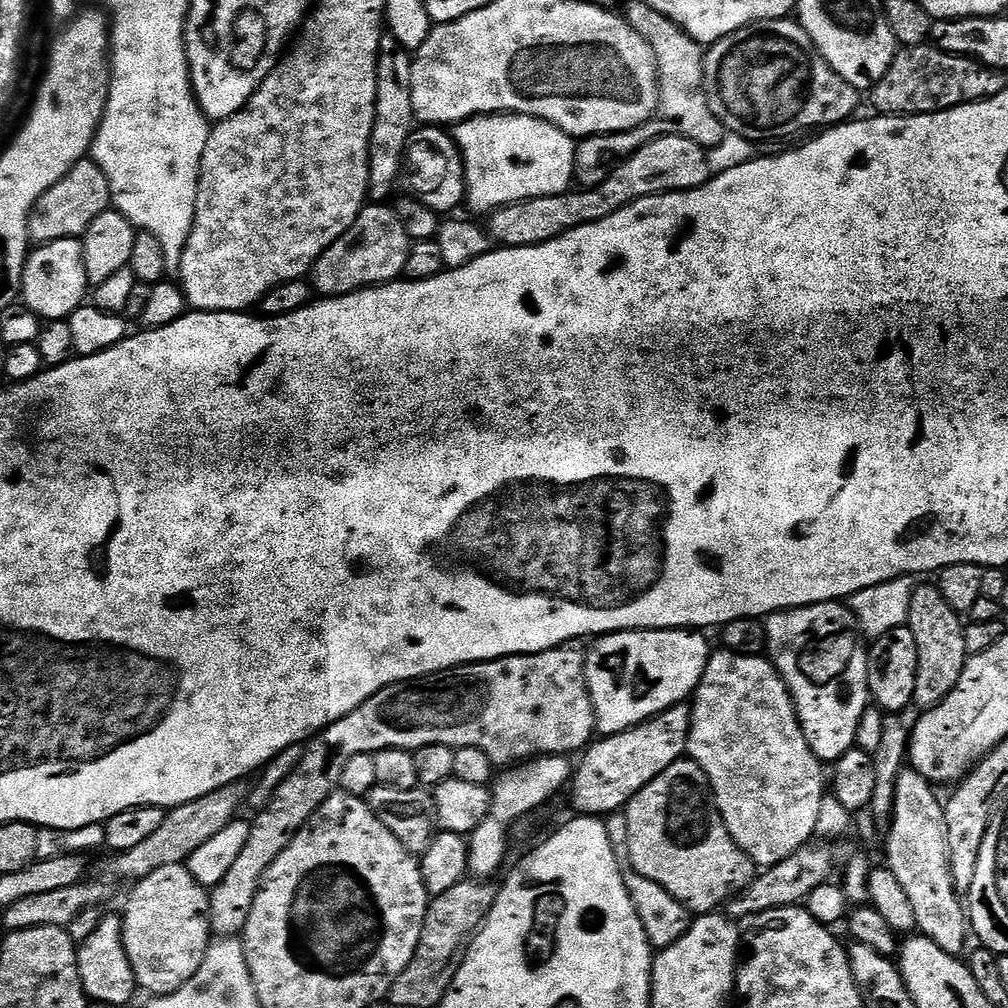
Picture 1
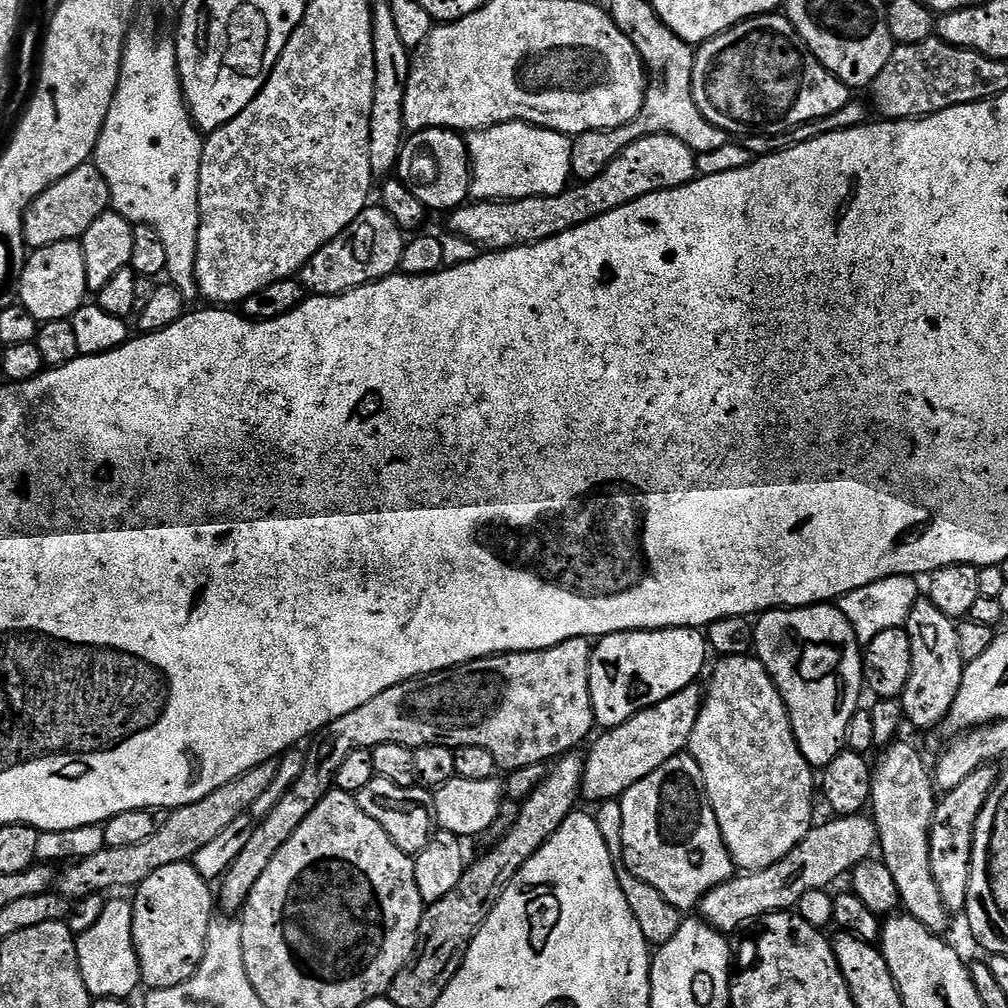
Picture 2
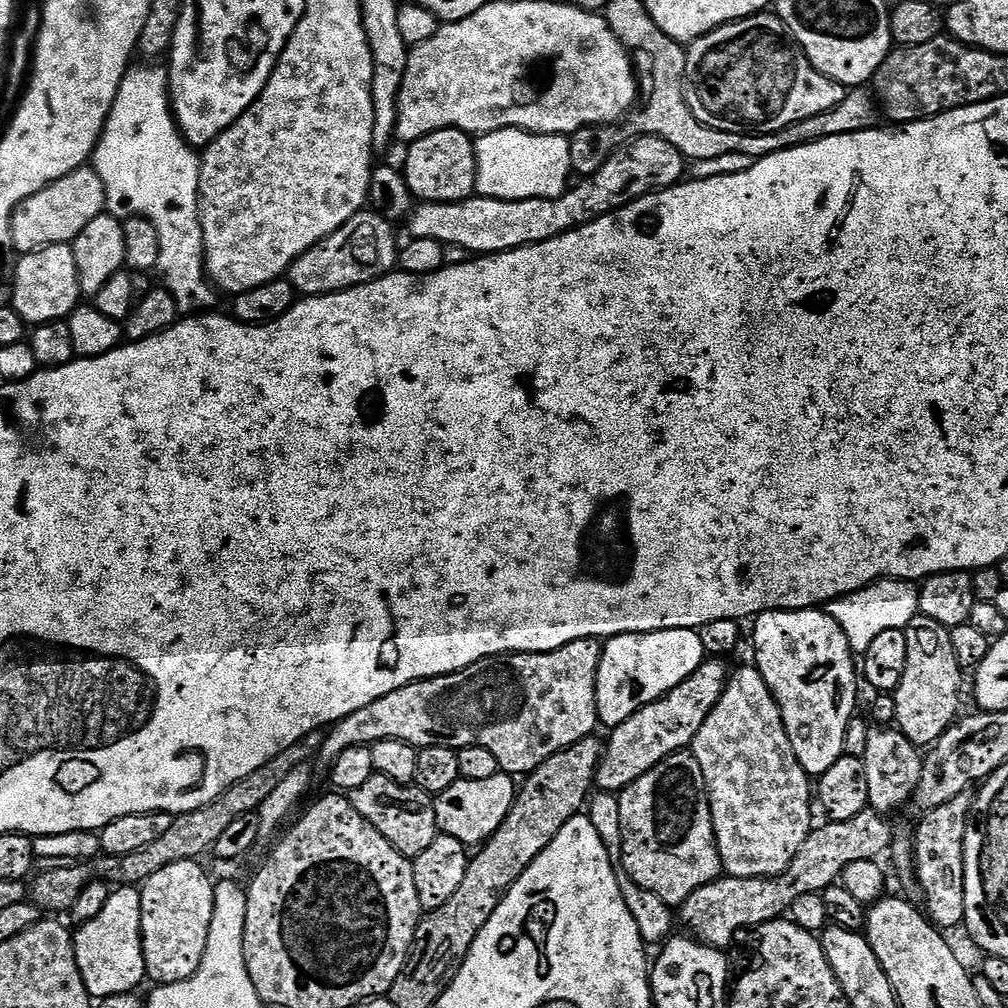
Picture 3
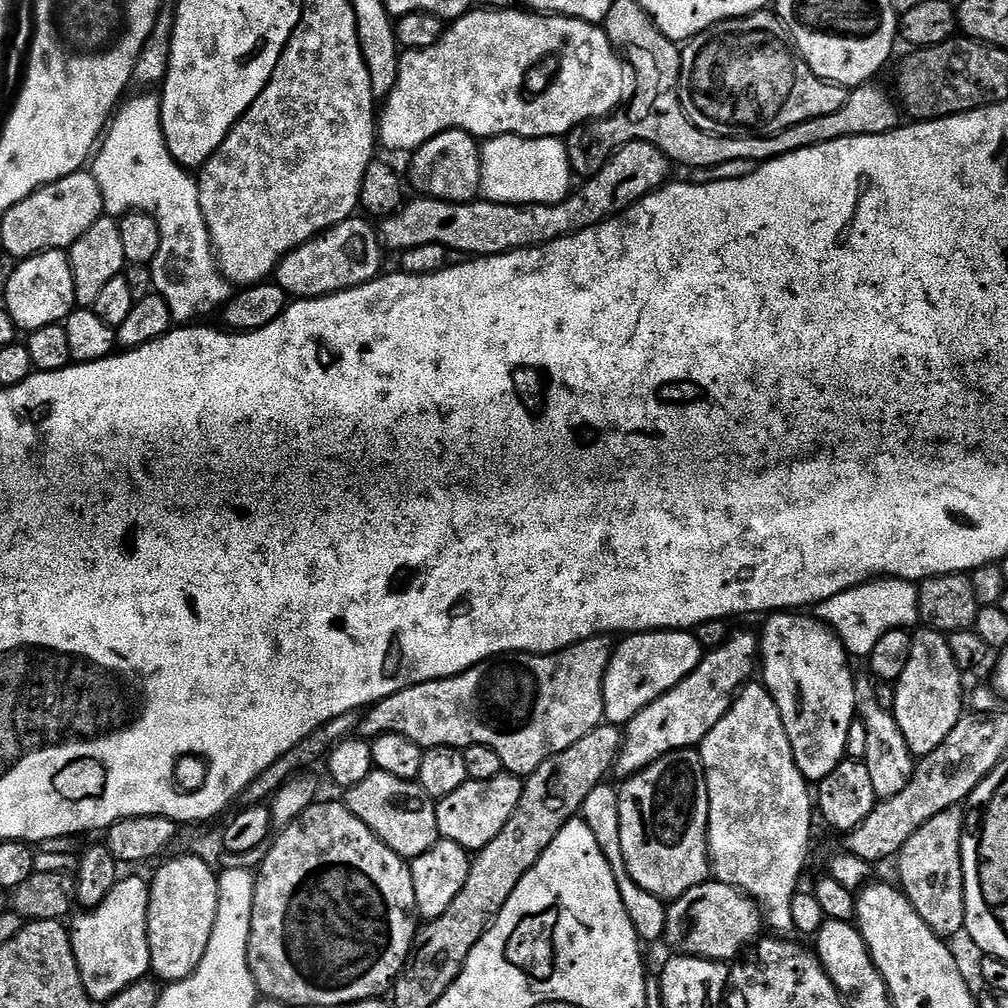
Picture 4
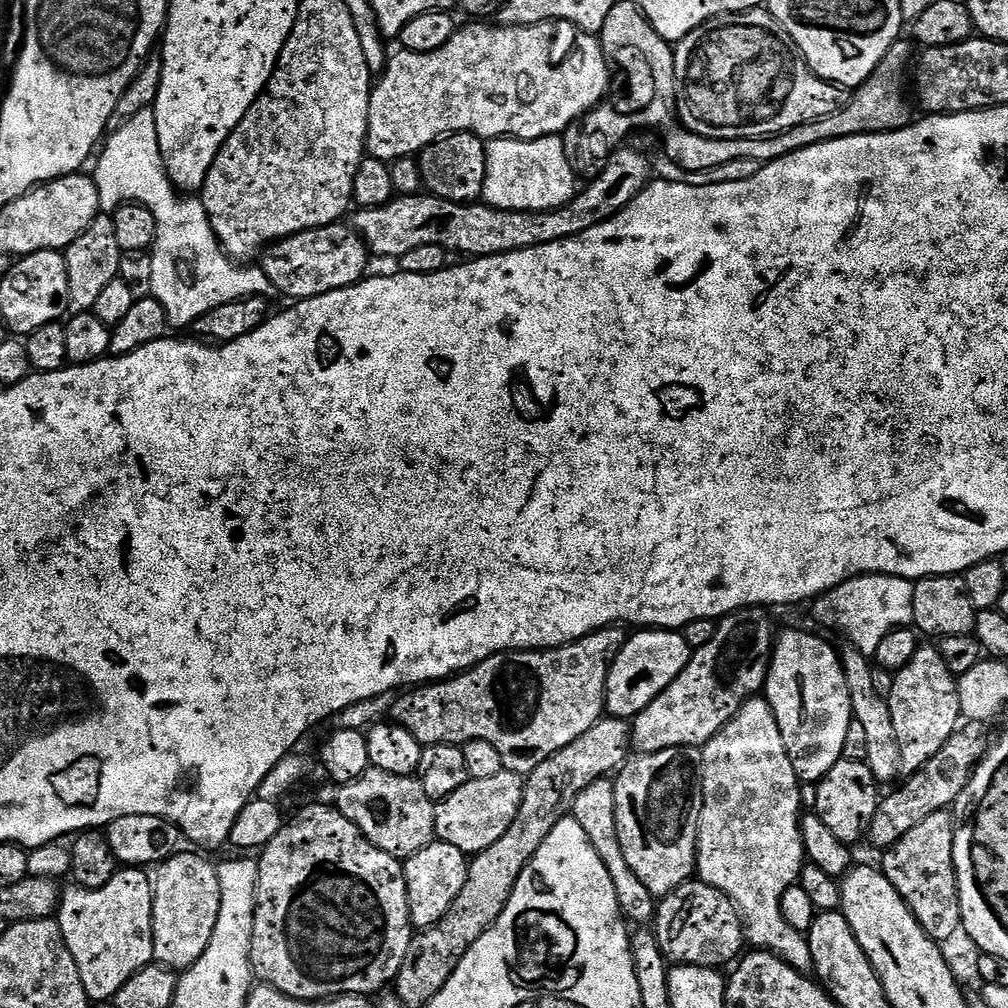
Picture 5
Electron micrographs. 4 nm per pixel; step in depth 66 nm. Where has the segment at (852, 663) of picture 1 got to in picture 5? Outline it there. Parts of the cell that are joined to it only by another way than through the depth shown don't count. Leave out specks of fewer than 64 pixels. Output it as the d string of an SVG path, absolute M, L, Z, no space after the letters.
M781 631L776 637L776 647L772 649L772 665L768 668L768 681L764 684L763 695L774 710L774 718L778 718L778 730L782 730L794 774L805 785L819 784L821 778L830 774L830 770L842 759L846 730L850 730L854 719L840 652L812 632Z

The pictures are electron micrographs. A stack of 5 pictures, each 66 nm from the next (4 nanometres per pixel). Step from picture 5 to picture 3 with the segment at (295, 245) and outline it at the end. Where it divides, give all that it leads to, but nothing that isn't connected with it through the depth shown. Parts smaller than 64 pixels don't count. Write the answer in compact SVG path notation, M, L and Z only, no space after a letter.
M361 210L334 234L318 242L288 267L286 279L296 287L301 297L329 296L332 292L345 292L359 284L369 284L388 275L398 264L398 243L392 233L393 225L371 210Z

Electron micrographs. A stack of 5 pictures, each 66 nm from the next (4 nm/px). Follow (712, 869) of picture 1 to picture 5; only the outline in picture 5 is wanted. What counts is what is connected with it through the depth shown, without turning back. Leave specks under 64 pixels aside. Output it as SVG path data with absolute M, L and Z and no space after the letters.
M667 748L636 759L619 769L614 780L618 842L622 842L622 858L638 874L642 886L652 896L663 898L693 879L696 870L698 826L704 801L700 752L694 748Z

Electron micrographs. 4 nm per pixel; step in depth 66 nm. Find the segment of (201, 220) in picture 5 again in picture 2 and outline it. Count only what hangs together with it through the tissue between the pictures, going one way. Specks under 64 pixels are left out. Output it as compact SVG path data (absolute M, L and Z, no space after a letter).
M133 27L128 34L128 41L124 44L124 57L120 63L120 77L114 98L110 102L110 110L106 114L106 122L102 126L102 134L96 143L94 163L97 170L106 178L112 195L111 207L120 216L125 216L130 223L145 224L154 230L158 230L162 243L166 245L166 273L167 279L184 295L185 301L192 302L197 299L196 287L196 247L198 246L198 226L200 225L200 203L198 202L198 178L200 177L200 163L202 162L202 150L204 149L205 137L202 135L192 117L188 115L188 104L184 100L184 91L180 89L180 75L178 74L178 58L176 57L175 39L159 40L152 32L144 28Z

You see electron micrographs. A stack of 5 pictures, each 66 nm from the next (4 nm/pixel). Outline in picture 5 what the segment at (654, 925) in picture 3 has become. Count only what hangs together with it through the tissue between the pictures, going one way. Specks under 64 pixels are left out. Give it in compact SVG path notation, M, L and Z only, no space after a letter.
M608 778L586 786L586 790L578 794L570 816L578 822L578 826L582 826L582 830L586 830L590 846L598 850L598 858L602 858L606 870L610 870L610 882L614 882L614 894L618 894L618 906L625 921L636 926L648 926L655 921L658 900L650 894L650 890L646 890L646 886L642 886L638 874L634 874L634 870L630 870L626 863L626 858L622 858L622 842L618 842L618 818L614 810L615 789L615 783Z

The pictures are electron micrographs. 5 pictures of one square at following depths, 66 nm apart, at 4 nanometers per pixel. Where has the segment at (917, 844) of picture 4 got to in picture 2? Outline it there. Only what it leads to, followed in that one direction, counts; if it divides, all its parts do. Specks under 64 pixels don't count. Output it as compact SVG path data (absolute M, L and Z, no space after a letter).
M984 764L978 770L974 770L970 778L958 782L954 790L943 793L939 797L936 813L932 819L932 829L928 835L930 866L934 874L934 882L938 882L938 894L942 894L942 902L952 914L963 913L968 907L974 830L978 822L978 814L982 814L982 806L986 806L998 779L997 769L994 769L992 764Z

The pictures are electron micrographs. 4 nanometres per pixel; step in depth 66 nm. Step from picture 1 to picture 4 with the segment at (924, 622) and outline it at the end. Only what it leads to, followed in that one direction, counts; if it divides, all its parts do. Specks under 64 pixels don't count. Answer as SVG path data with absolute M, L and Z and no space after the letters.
M924 626L921 629L921 632L912 632L910 662L906 662L906 670L902 670L900 679L895 681L896 697L891 711L898 726L902 726L902 738L906 738L906 744L916 758L938 750L938 746L946 742L946 734L958 726L966 712L965 677L958 662L954 662L954 654L950 654L948 636L935 628Z

